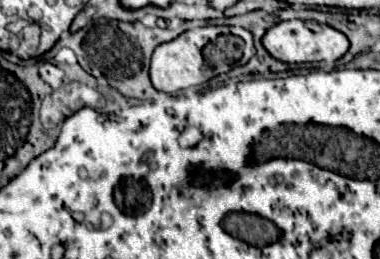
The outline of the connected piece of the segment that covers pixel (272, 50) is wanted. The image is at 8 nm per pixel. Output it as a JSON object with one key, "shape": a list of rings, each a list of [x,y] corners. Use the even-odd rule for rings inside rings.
{"shape":[[[285,20],[275,24],[265,32],[261,38],[263,48],[281,62],[335,62],[349,50],[349,40],[339,30],[327,26],[327,24],[315,24],[315,22],[303,22],[303,20]]]}

